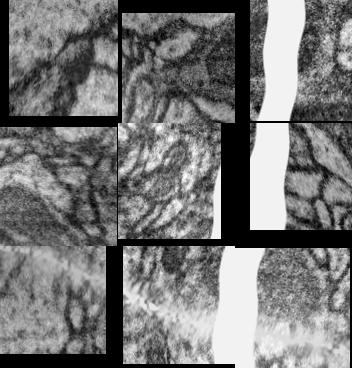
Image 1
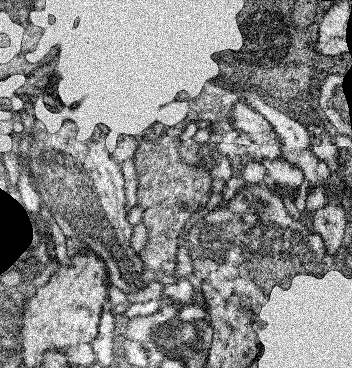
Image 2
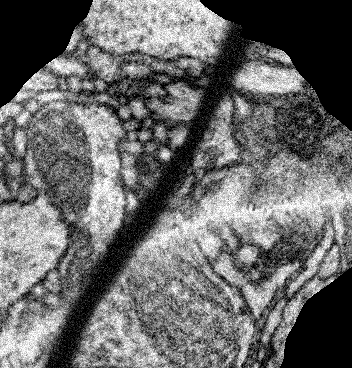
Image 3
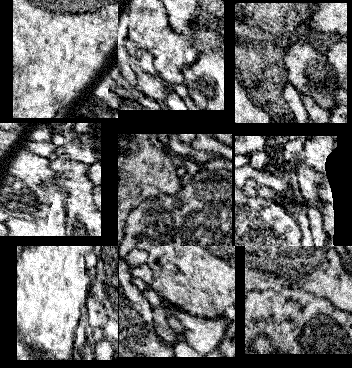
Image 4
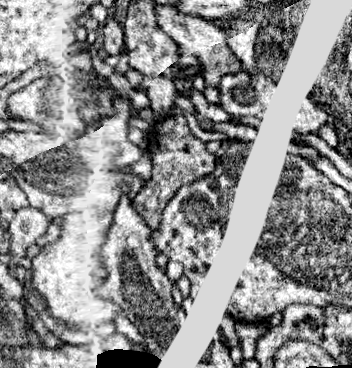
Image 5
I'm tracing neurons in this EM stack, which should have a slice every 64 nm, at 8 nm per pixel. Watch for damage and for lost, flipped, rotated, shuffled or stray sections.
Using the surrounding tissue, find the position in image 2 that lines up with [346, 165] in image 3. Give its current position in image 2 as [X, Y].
[317, 44]

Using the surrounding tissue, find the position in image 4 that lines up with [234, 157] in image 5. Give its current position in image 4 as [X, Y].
[205, 180]

